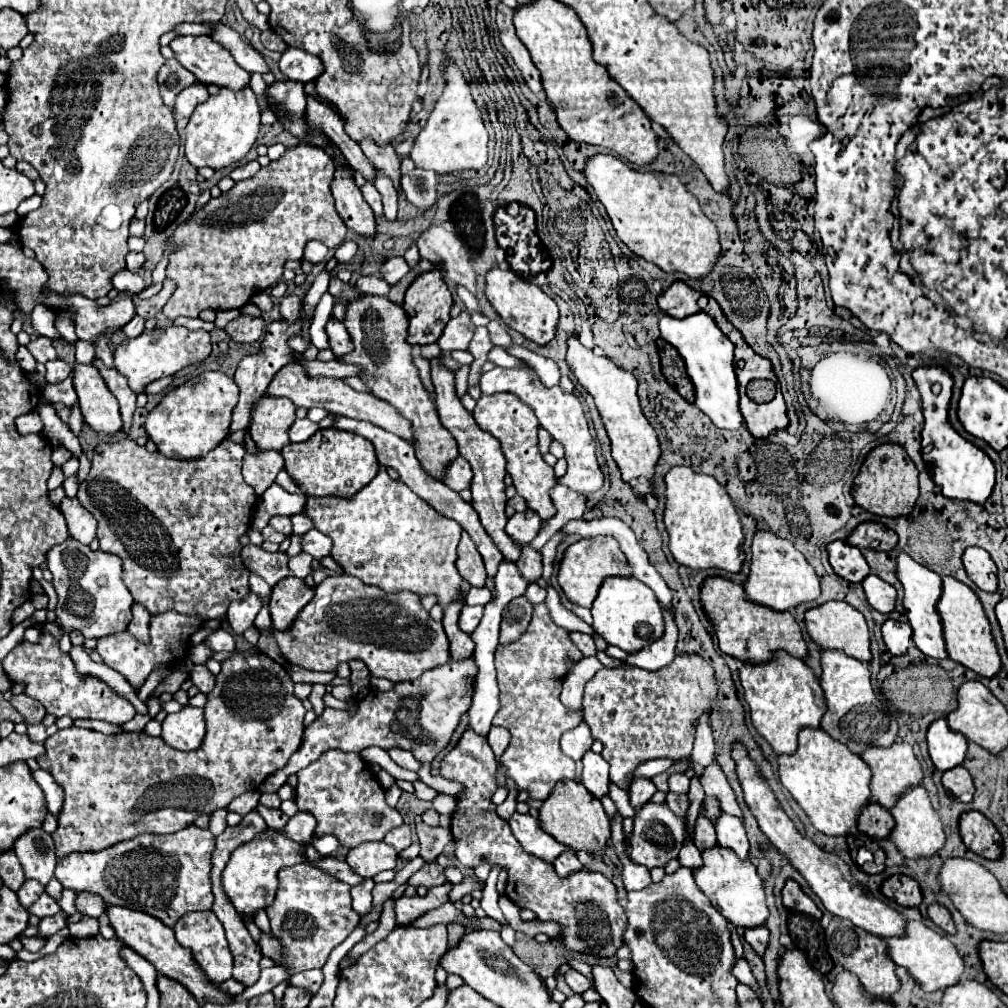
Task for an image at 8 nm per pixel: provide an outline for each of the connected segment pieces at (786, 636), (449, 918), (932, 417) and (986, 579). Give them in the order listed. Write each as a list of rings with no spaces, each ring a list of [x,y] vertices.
[[[709,577],[701,589],[701,603],[715,627],[719,649],[743,663],[771,661],[777,651],[787,651],[793,657],[807,659],[807,643],[801,627],[791,613],[777,613],[759,603],[749,603],[743,585],[735,585],[723,577]]]
[[[447,901],[447,903],[443,903],[443,907],[437,907],[435,911],[429,911],[429,913],[425,913],[423,917],[419,917],[419,919],[415,921],[415,927],[431,927],[431,925],[437,925],[437,923],[449,925],[449,923],[453,923],[453,921],[461,921],[465,927],[471,925],[471,921],[465,919],[463,913],[459,913],[459,911],[455,909],[455,905]]]
[[[919,367],[913,371],[913,379],[923,399],[925,427],[921,433],[921,455],[931,471],[931,479],[945,497],[985,503],[995,485],[995,465],[987,453],[963,439],[949,423],[949,401],[953,393],[951,373],[945,367]]]
[[[969,547],[963,555],[963,565],[969,579],[983,591],[995,593],[997,591],[997,567],[991,555],[981,547]]]

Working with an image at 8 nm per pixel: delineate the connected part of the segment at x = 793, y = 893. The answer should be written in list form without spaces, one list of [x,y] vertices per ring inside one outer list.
[[[795,881],[785,883],[785,887],[783,887],[783,903],[785,903],[787,909],[809,915],[809,917],[813,917],[817,921],[821,921],[821,917],[823,917],[819,907],[801,891],[801,887]]]

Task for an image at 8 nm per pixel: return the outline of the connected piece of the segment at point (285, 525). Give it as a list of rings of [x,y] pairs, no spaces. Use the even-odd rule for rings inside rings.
[[[275,515],[275,517],[271,517],[271,527],[275,529],[275,531],[281,531],[281,533],[285,533],[285,535],[291,535],[293,533],[293,529],[291,529],[291,517],[283,517],[283,515]]]

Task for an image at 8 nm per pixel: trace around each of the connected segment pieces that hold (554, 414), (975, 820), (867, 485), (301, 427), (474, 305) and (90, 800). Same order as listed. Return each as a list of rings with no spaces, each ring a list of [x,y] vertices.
[[[521,361],[521,367],[515,367],[515,369],[493,369],[489,373],[483,373],[479,383],[481,383],[481,391],[487,393],[487,395],[499,393],[499,391],[517,393],[517,387],[519,387],[519,399],[535,411],[541,427],[545,431],[549,431],[549,435],[565,447],[565,459],[567,459],[569,469],[567,469],[567,475],[559,479],[559,483],[571,487],[573,491],[585,493],[585,495],[599,491],[603,487],[605,479],[603,479],[603,471],[597,463],[595,441],[593,441],[593,435],[589,433],[589,425],[587,425],[587,419],[585,419],[585,413],[583,413],[583,405],[581,405],[581,401],[575,393],[567,393],[559,385],[545,387],[539,381],[535,369],[527,361]]]
[[[967,811],[959,819],[959,831],[961,837],[973,853],[985,857],[985,859],[1001,859],[1001,835],[997,827],[979,811]]]
[[[879,445],[869,451],[859,475],[853,481],[851,495],[855,503],[879,517],[901,517],[909,515],[915,507],[919,497],[919,483],[917,483],[917,467],[909,459],[909,455],[899,445]]]
[[[297,419],[289,431],[289,437],[293,443],[301,443],[313,437],[317,431],[319,431],[319,423],[313,423],[309,419]]]
[[[459,287],[457,289],[457,295],[461,297],[461,301],[463,301],[463,305],[467,307],[467,311],[477,311],[477,313],[481,313],[481,307],[479,307],[479,301],[469,293],[469,291],[465,291],[465,287]]]
[[[257,653],[257,655],[233,655],[229,659],[225,659],[221,663],[221,673],[217,675],[217,685],[215,689],[207,695],[207,705],[205,705],[205,721],[207,721],[207,735],[203,739],[203,745],[197,749],[197,751],[191,751],[191,753],[185,753],[185,751],[177,751],[177,749],[171,749],[169,745],[165,745],[165,741],[161,737],[149,737],[147,733],[139,731],[139,733],[119,733],[119,735],[103,735],[103,733],[97,733],[97,731],[89,731],[89,729],[79,729],[79,727],[69,727],[69,729],[61,729],[57,731],[55,735],[51,735],[47,741],[45,741],[45,757],[37,757],[37,763],[41,765],[41,769],[47,769],[55,781],[63,787],[65,791],[65,805],[63,805],[63,811],[59,815],[59,827],[57,831],[53,833],[53,841],[55,841],[55,853],[57,857],[67,857],[69,853],[73,851],[101,851],[105,847],[111,847],[119,841],[125,841],[125,839],[133,839],[141,833],[177,833],[179,829],[191,825],[195,821],[195,817],[199,815],[211,815],[215,809],[221,809],[221,807],[227,807],[235,797],[251,791],[251,789],[257,789],[271,773],[275,773],[277,769],[281,769],[289,757],[299,749],[301,745],[301,739],[303,739],[303,717],[305,717],[305,707],[303,703],[293,695],[293,681],[289,677],[289,673],[273,659],[269,659],[267,655],[263,653]]]

